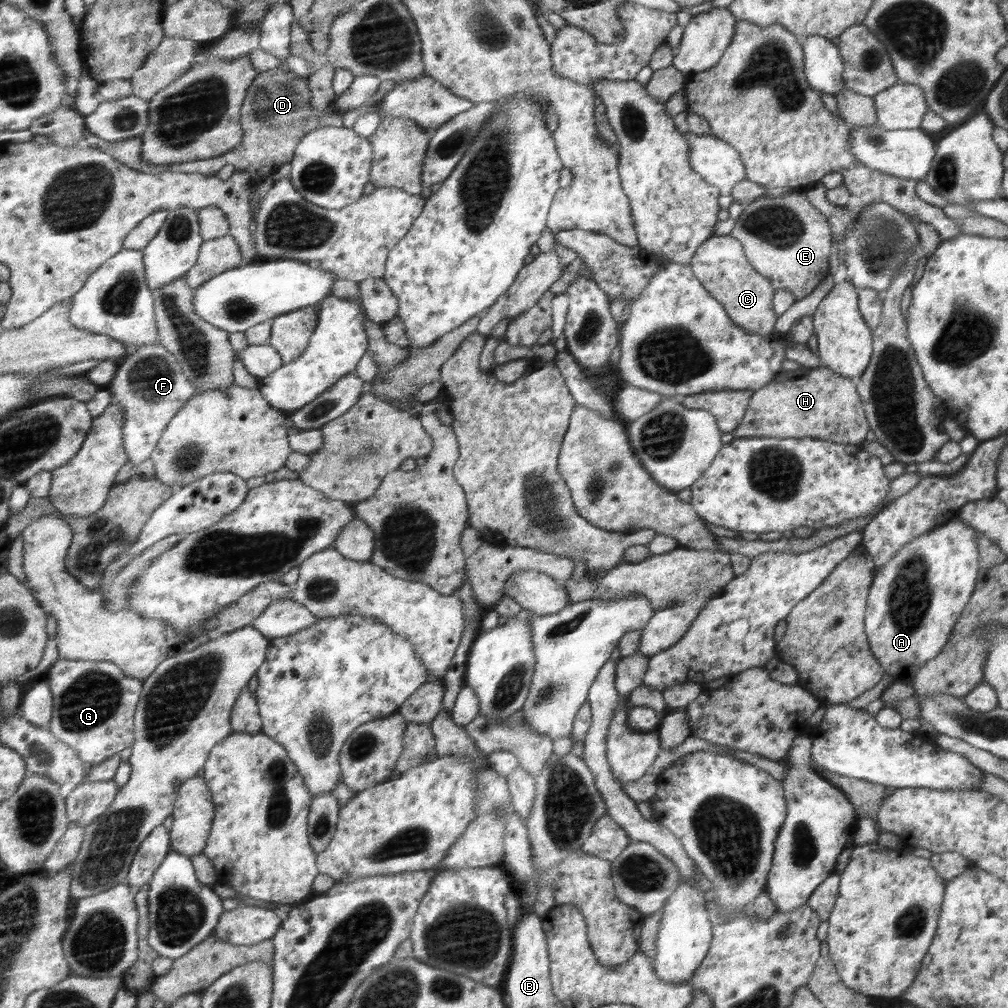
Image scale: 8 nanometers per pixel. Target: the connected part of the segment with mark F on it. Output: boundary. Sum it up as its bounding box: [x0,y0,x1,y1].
[108,343,196,465]

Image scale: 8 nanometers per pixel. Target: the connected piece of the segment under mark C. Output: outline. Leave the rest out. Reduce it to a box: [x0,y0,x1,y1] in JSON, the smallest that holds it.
[689,235,778,334]

